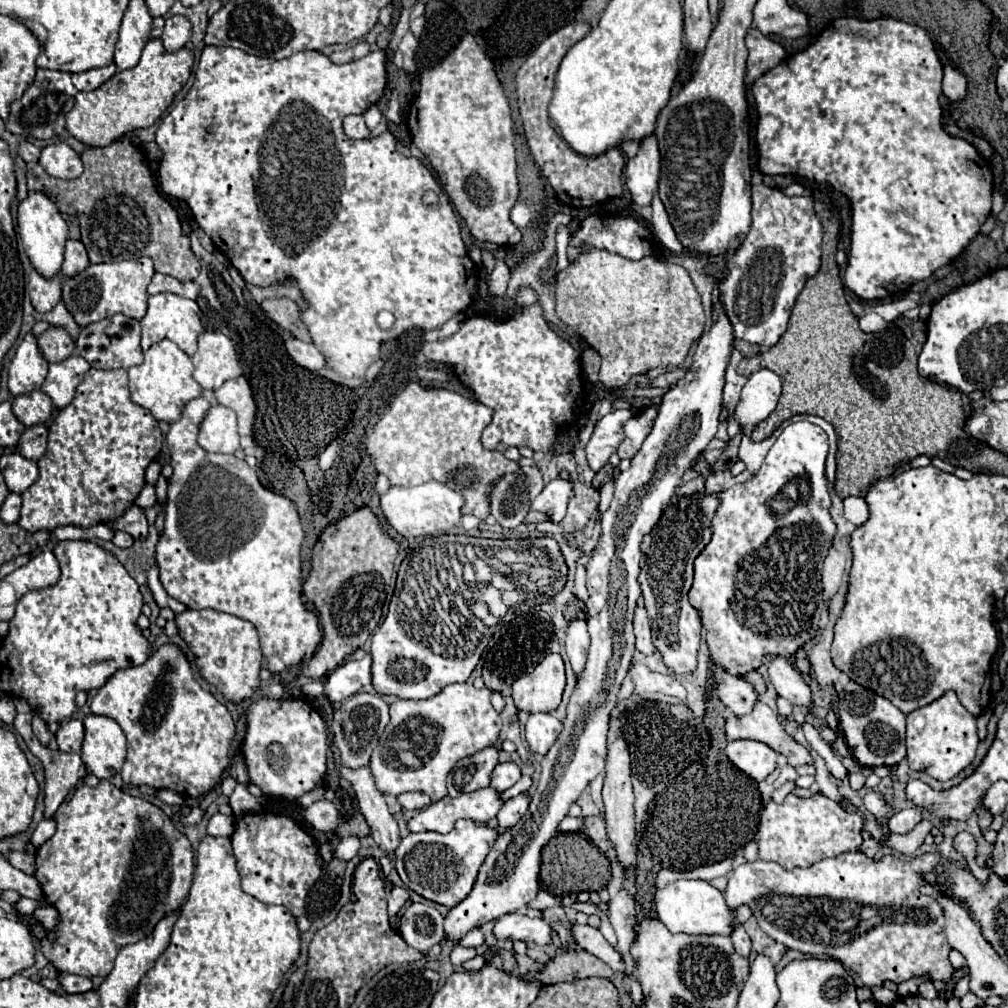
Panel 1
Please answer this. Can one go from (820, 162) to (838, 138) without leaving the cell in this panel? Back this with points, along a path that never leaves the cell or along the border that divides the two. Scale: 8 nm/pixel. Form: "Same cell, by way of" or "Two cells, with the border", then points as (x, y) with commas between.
Same cell, by way of (829, 131)

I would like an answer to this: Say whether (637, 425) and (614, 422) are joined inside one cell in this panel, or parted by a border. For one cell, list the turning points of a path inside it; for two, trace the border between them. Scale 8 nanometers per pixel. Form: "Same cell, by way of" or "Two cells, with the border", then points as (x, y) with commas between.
Two cells, with the border (617, 453), (619, 445), (624, 441), (625, 438), (625, 423), (630, 418), (632, 418), (635, 412)

